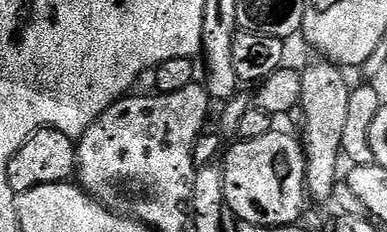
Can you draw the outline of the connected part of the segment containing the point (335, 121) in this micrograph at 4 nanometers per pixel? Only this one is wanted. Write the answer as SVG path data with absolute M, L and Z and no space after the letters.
M325 59L317 60L307 70L303 70L301 99L301 106L306 113L302 141L308 159L308 191L315 202L328 200L336 189L338 163L342 161L343 130L347 124L352 88L345 77L347 74L337 64Z

